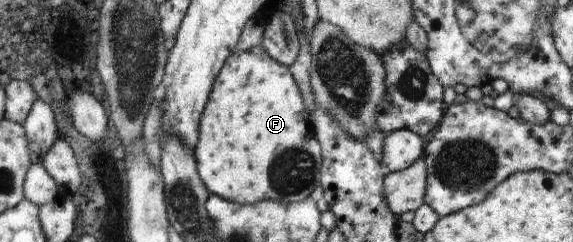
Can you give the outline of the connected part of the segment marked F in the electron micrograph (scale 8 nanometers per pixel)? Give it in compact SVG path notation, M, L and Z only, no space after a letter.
M260 44L250 50L236 49L219 71L210 101L202 110L199 142L194 148L197 173L209 194L244 205L254 205L260 201L290 204L310 197L314 187L320 185L322 161L321 144L310 118L288 67L272 59Z

